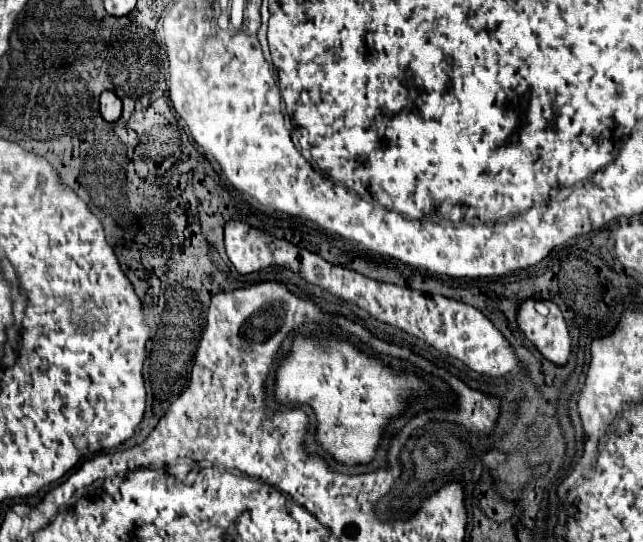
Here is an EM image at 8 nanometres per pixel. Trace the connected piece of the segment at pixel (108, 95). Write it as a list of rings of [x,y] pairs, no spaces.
[[[103,92],[101,94],[101,108],[99,108],[101,116],[107,122],[115,122],[121,116],[121,100],[113,94],[113,92]]]

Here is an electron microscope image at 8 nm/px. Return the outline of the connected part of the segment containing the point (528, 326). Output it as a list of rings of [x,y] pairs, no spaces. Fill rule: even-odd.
[[[525,300],[519,308],[517,322],[525,336],[535,344],[535,348],[553,364],[565,366],[571,356],[571,334],[569,326],[563,320],[563,314],[557,304],[545,302],[549,306],[549,314],[541,316],[535,310],[533,300]]]

